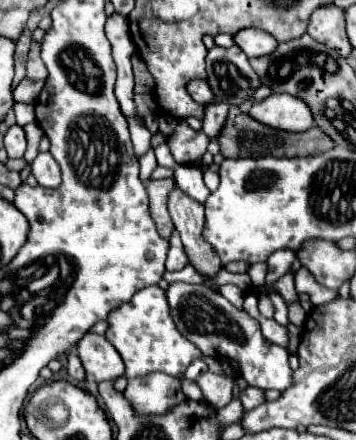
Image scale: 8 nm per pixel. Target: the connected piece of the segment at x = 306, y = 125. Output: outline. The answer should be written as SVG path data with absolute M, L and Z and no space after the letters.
M271 94L269 98L255 102L249 114L259 122L289 132L305 132L315 124L309 106L291 94Z

